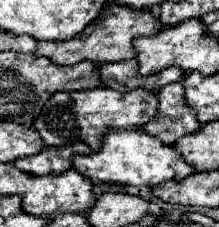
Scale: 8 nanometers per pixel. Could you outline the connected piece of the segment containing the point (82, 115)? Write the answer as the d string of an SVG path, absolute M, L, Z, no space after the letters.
M96 87L74 93L54 93L44 103L42 113L36 117L34 129L40 133L46 145L68 145L74 141L84 141L92 151L96 151L100 147L100 135L106 131L106 127L138 129L156 115L156 107L158 101L154 91L146 89L128 91L128 109L126 109L126 93L120 93L110 87Z

